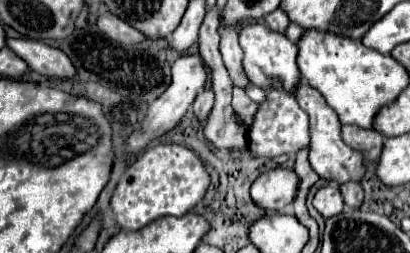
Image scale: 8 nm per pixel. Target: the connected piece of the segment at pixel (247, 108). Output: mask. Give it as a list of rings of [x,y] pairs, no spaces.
[[[233,89],[233,101],[231,101],[231,105],[233,105],[233,111],[237,113],[237,117],[243,121],[243,125],[249,129],[251,123],[253,123],[255,113],[259,109],[259,103],[251,101],[247,97],[247,93],[243,93],[239,89]]]

